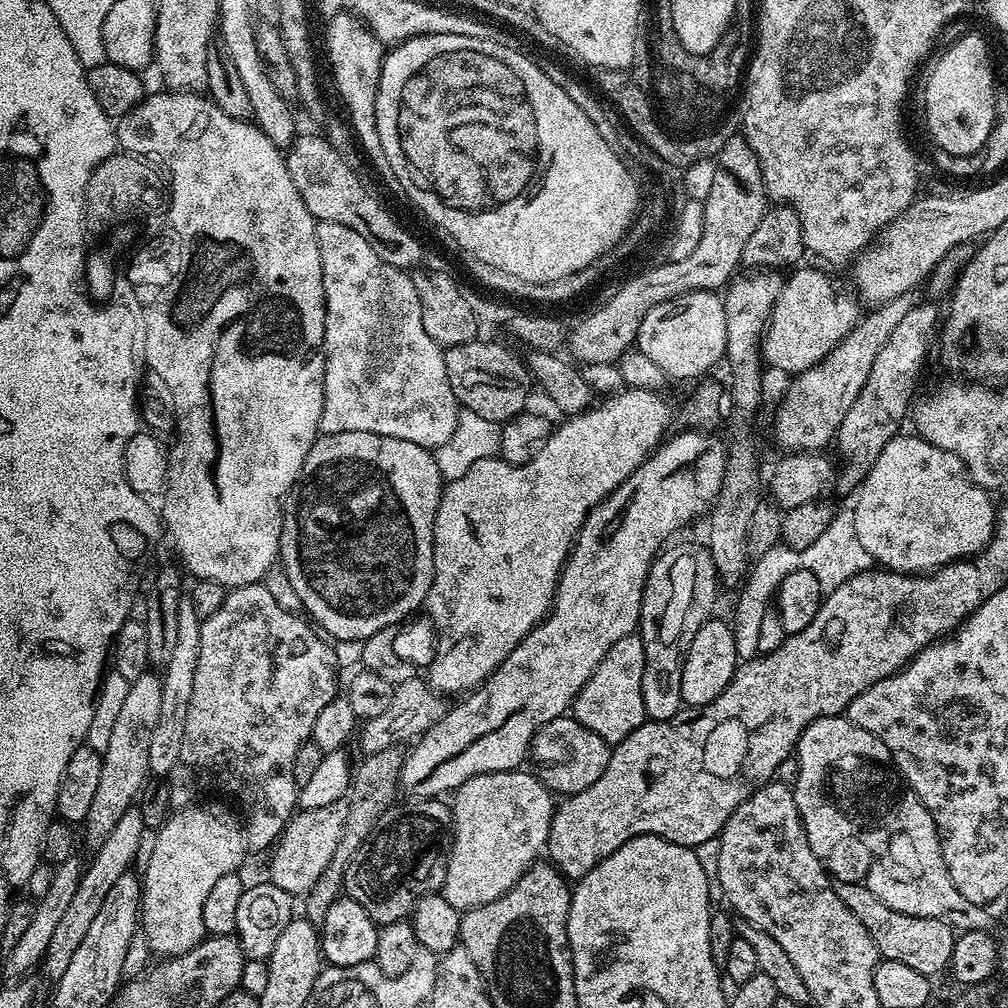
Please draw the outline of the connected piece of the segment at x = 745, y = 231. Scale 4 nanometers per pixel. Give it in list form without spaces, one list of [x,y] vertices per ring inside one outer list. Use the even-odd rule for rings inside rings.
[[[729,139],[718,153],[714,182],[702,203],[704,233],[692,253],[678,262],[656,264],[645,271],[637,271],[636,277],[626,281],[597,312],[590,313],[585,320],[578,321],[570,328],[566,336],[566,348],[580,359],[581,365],[619,361],[635,345],[642,318],[655,304],[687,292],[716,292],[737,275],[742,264],[742,250],[746,250],[750,234],[758,230],[758,222],[762,222],[764,213],[770,207],[760,163],[747,140]]]

